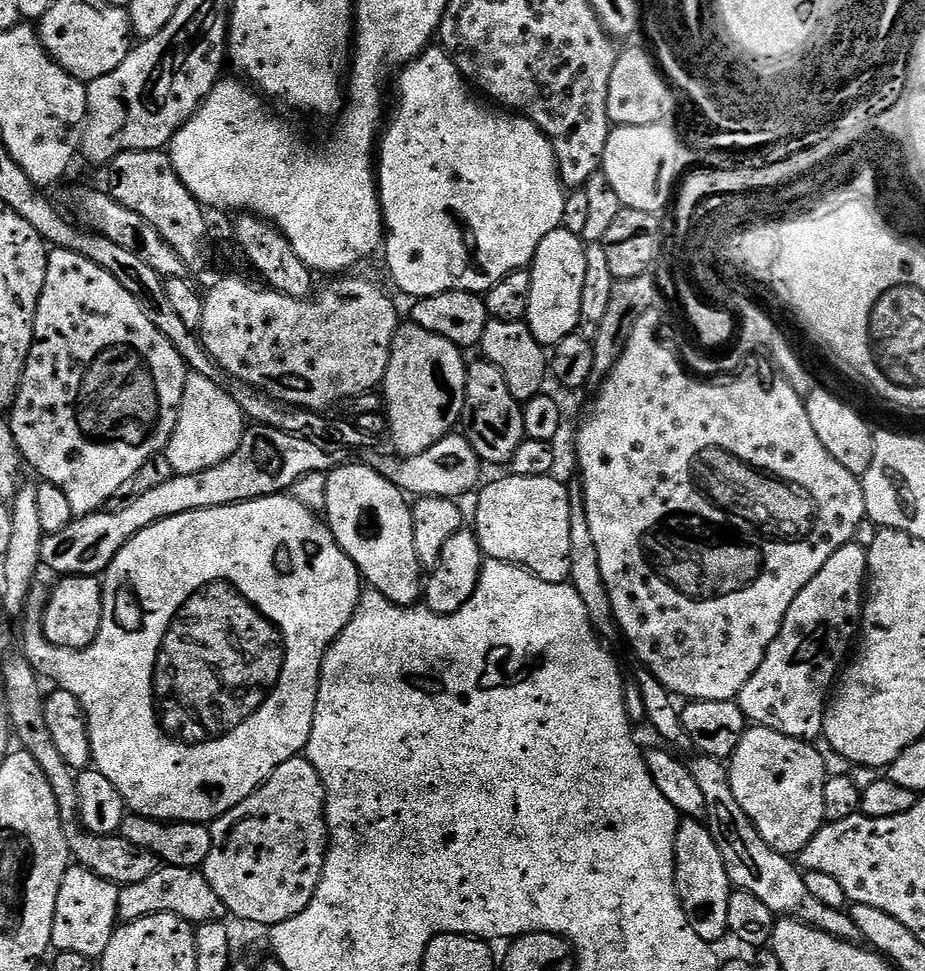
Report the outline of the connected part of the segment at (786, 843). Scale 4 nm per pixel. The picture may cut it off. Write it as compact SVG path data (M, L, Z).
M752 726L726 764L738 806L767 844L789 858L799 854L826 823L822 790L830 769L816 747L815 743L778 734L778 730Z

